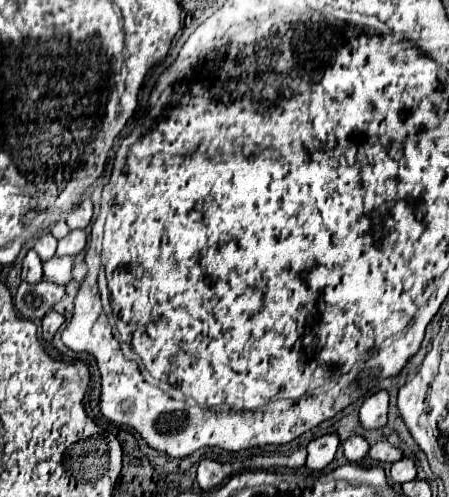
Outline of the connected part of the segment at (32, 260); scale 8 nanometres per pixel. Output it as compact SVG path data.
M29 250L25 260L23 260L23 272L21 272L21 278L27 280L29 284L33 284L35 280L41 280L43 278L43 270L41 270L41 258L37 256L35 250Z

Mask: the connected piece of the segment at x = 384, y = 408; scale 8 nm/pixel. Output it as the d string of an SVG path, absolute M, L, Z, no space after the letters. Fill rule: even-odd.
M379 390L361 404L359 420L367 430L381 428L387 424L387 412L389 412L389 392Z

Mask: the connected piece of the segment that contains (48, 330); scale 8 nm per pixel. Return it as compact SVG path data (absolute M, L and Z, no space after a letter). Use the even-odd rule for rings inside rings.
M55 310L47 312L47 316L43 318L43 326L41 326L41 330L43 330L43 340L45 340L45 342L51 342L53 336L55 336L55 332L57 332L63 324L65 324L65 316L63 316L63 314L59 314L59 312L55 312Z

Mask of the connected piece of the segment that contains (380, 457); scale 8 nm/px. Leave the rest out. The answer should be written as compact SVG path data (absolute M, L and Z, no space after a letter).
M381 440L381 442L377 442L375 446L371 446L369 456L371 456L373 460L377 460L377 462L389 462L389 464L391 464L391 462L399 460L399 458L403 456L403 452L401 452L397 446L389 444L387 440Z

